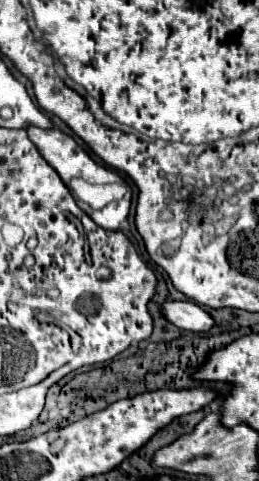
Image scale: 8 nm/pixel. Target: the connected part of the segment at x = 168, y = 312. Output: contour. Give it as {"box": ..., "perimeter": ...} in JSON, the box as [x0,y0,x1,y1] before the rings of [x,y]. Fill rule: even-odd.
{"box":[161,300,213,332],"perimeter":[[[167,300],[161,304],[161,314],[179,330],[207,332],[213,326],[213,318],[195,302]]]}

